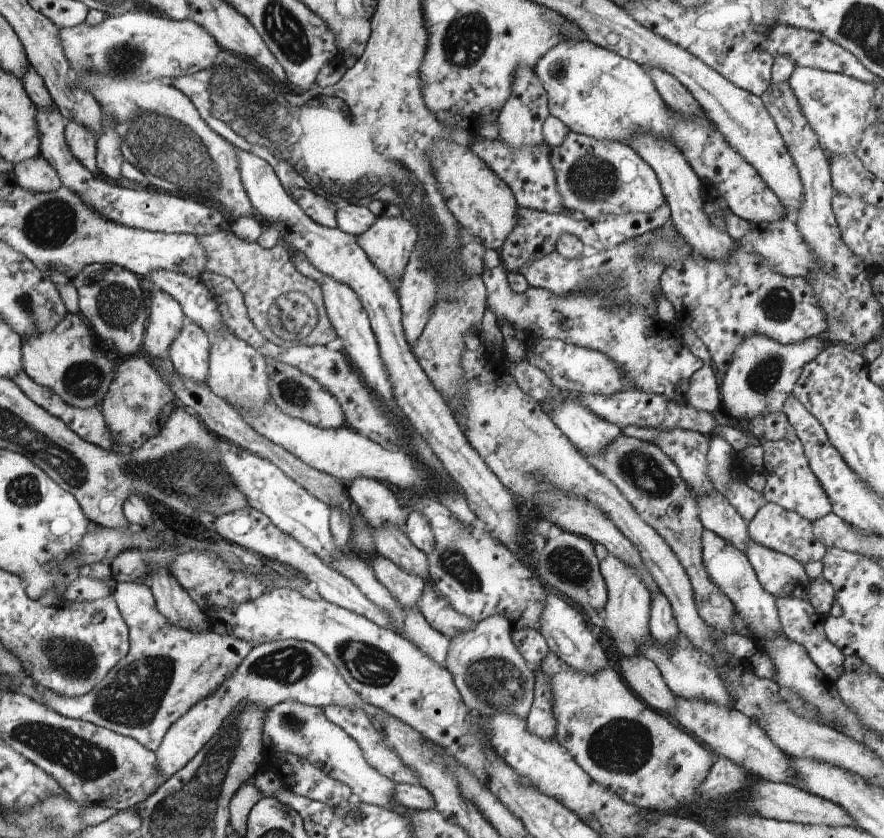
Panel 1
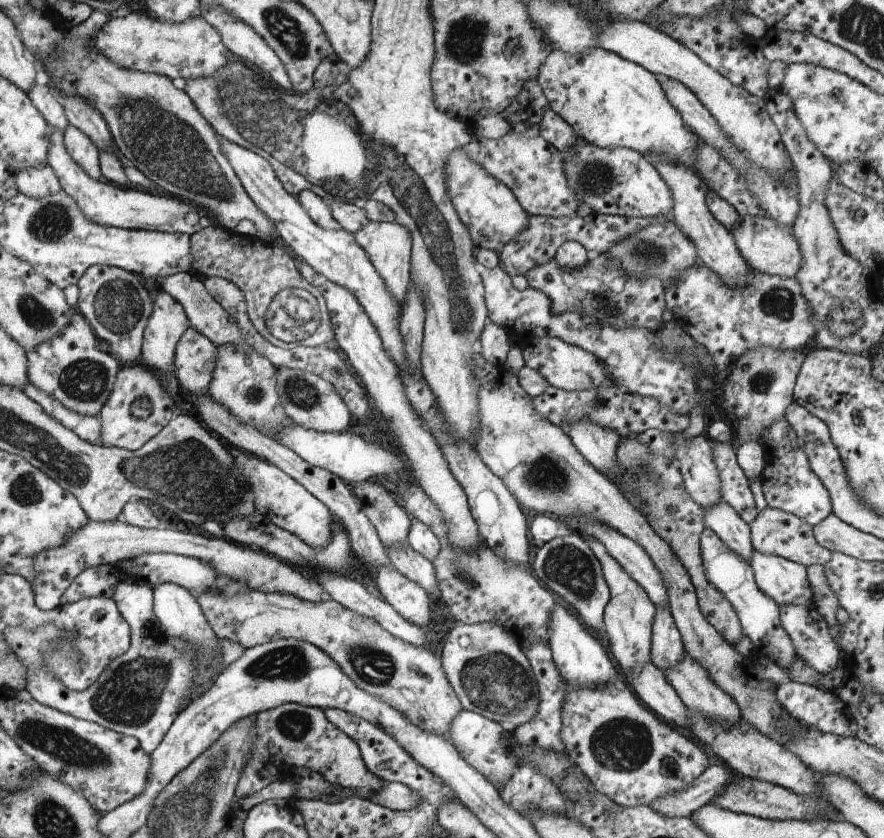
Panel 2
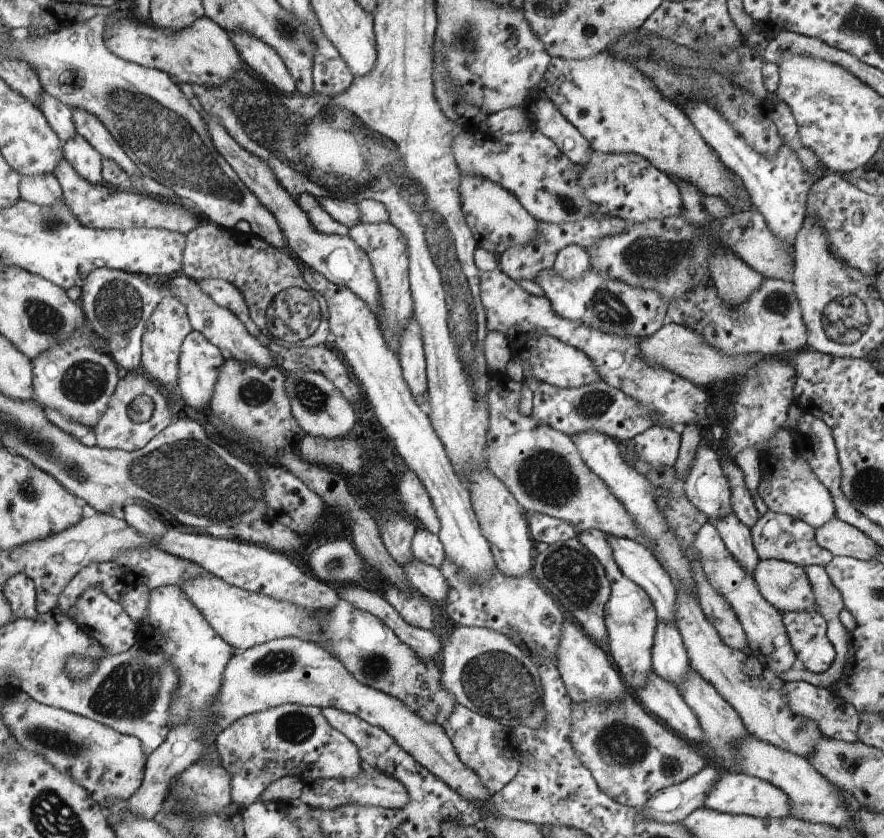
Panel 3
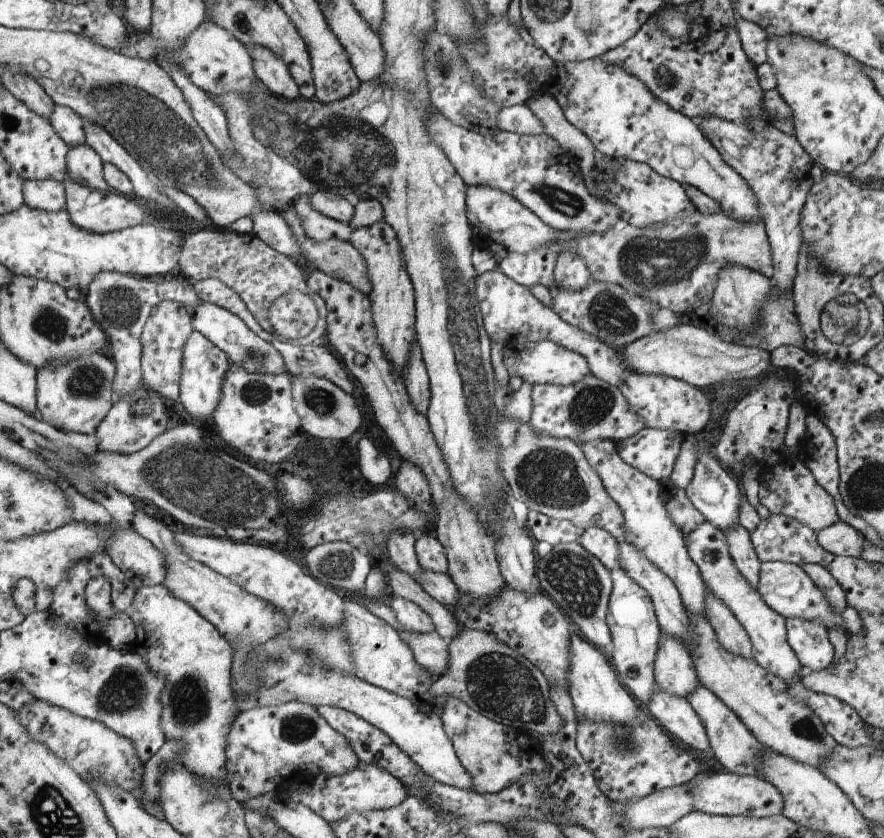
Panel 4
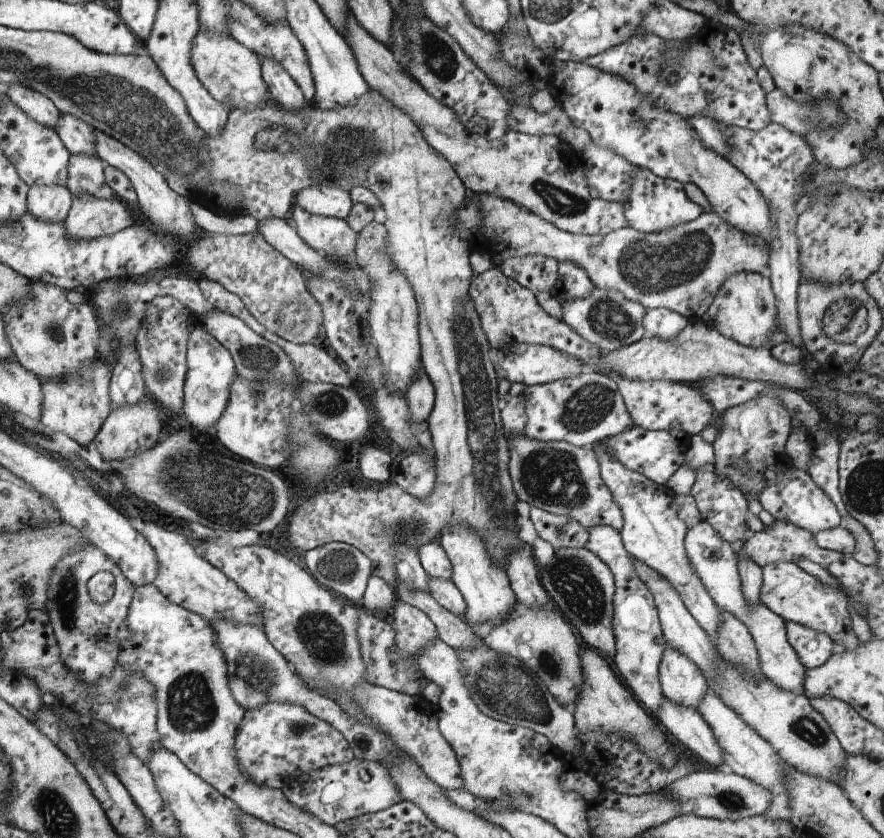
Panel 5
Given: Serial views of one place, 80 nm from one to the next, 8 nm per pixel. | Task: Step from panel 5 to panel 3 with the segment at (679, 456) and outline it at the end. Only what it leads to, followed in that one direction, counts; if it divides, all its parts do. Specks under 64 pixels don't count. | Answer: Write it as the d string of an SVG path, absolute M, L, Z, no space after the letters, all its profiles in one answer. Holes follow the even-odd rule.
M654 424L625 442L624 446L629 453L634 451L654 468L674 467L680 454L681 433L679 429Z

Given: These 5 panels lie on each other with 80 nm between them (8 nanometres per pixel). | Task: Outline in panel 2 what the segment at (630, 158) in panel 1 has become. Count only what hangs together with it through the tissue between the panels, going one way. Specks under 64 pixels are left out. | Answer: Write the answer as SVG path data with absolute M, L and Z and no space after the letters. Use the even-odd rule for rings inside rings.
M580 138L575 148L564 151L562 156L565 156L565 171L570 188L576 192L578 202L586 202L594 213L625 217L653 217L672 213L672 190L665 183L658 168L637 150L628 147L597 147Z

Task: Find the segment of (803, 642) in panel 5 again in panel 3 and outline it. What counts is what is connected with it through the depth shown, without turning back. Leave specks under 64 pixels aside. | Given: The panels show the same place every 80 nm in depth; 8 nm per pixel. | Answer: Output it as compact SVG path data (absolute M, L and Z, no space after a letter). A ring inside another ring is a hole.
M788 611L782 614L792 648L812 675L827 671L836 651L827 635L826 619L818 611Z

